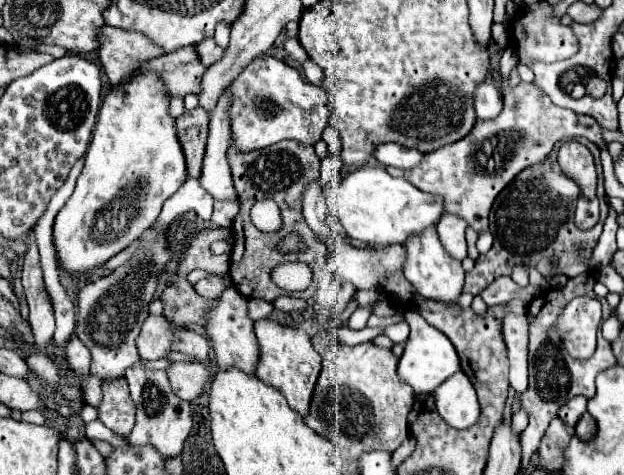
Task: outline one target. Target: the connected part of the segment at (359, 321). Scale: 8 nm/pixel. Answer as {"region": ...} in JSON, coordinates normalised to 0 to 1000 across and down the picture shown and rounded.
{"region":[[[599,640],[574,644],[574,648],[571,648],[571,657],[561,665],[561,674],[558,674],[558,686],[561,686],[564,695],[577,695],[577,691],[583,691],[583,686],[587,686],[587,674],[590,674],[590,665],[596,661],[596,648],[599,648]]]}

